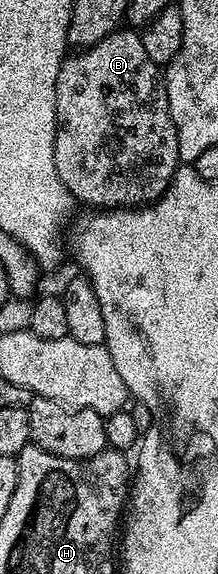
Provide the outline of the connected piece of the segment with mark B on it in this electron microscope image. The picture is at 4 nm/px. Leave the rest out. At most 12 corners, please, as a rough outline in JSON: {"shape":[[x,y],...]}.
{"shape":[[137,30],[67,54],[56,173],[90,209],[149,205],[180,169]]}

